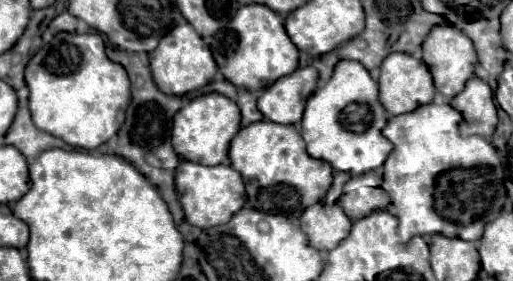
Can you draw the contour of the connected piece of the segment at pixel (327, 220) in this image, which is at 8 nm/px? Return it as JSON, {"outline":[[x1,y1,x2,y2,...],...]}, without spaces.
{"outline":[[318,202,310,206,300,218,302,230,306,232,310,246,320,252,334,250,348,234,350,234,350,218,346,218,344,210,338,204]]}

